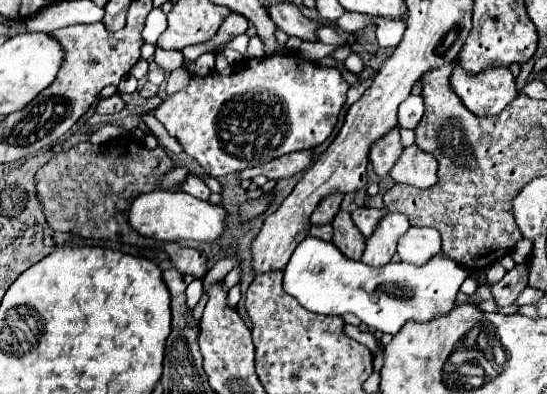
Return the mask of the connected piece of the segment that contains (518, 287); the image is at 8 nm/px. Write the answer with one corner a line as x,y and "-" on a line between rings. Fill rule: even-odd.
515,265
511,271
505,273
505,277
491,285
491,293
493,293
493,299
497,303
497,307
507,307
511,305
517,295
527,287
527,277
529,277
529,271
525,265

